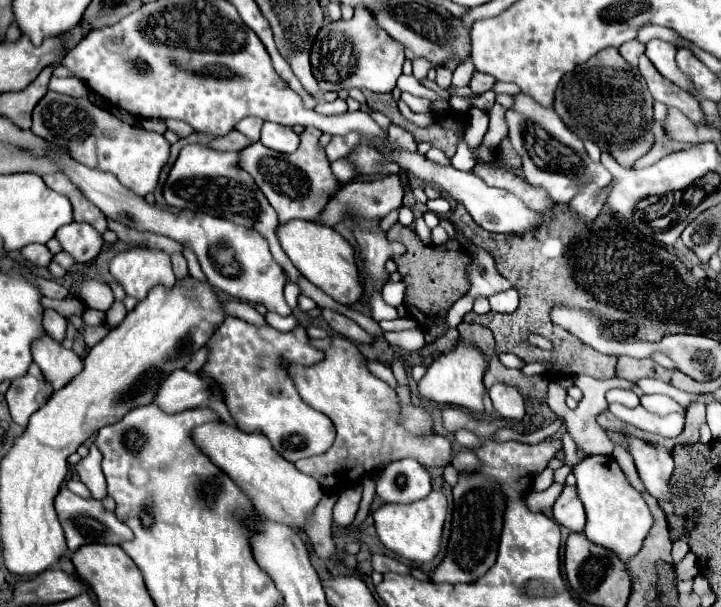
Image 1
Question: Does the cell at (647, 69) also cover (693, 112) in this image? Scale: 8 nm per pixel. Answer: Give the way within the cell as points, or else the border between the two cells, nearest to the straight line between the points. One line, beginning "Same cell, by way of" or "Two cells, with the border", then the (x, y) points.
Same cell, by way of (662, 97)

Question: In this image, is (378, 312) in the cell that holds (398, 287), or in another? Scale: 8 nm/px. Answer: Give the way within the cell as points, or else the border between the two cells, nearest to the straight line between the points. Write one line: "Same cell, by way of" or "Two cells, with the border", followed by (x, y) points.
Two cells, with the border (381, 289), (381, 296), (383, 296), (384, 301), (389, 306), (392, 305), (392, 307), (397, 307)

